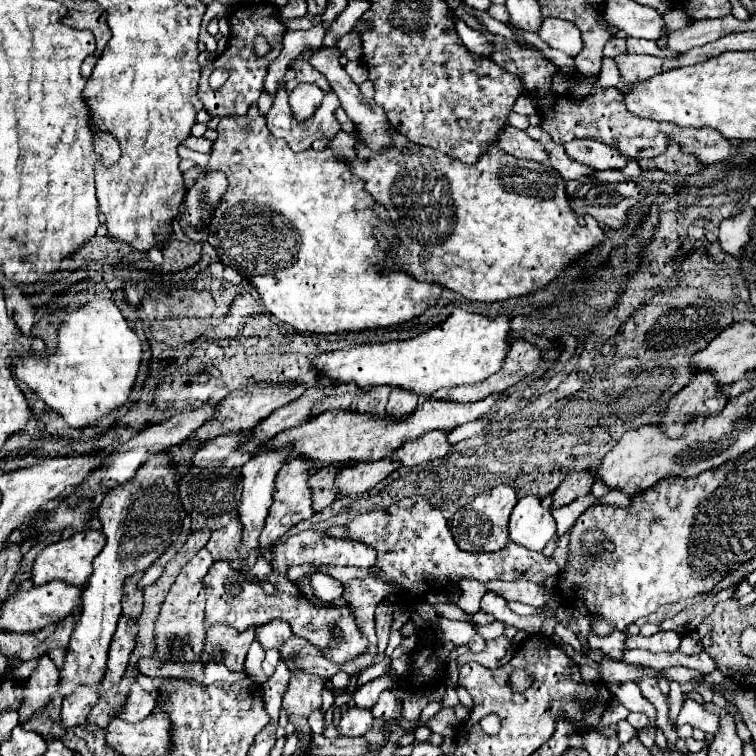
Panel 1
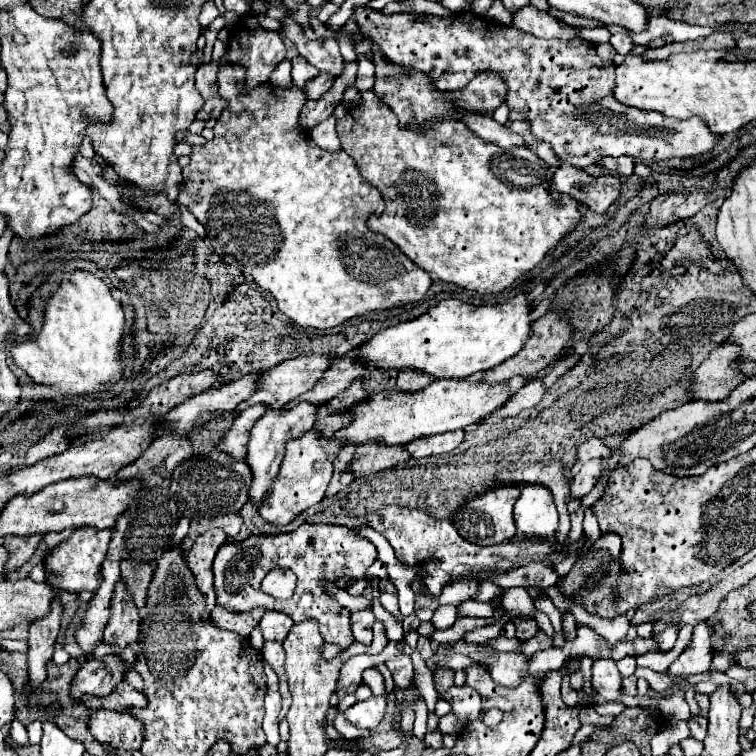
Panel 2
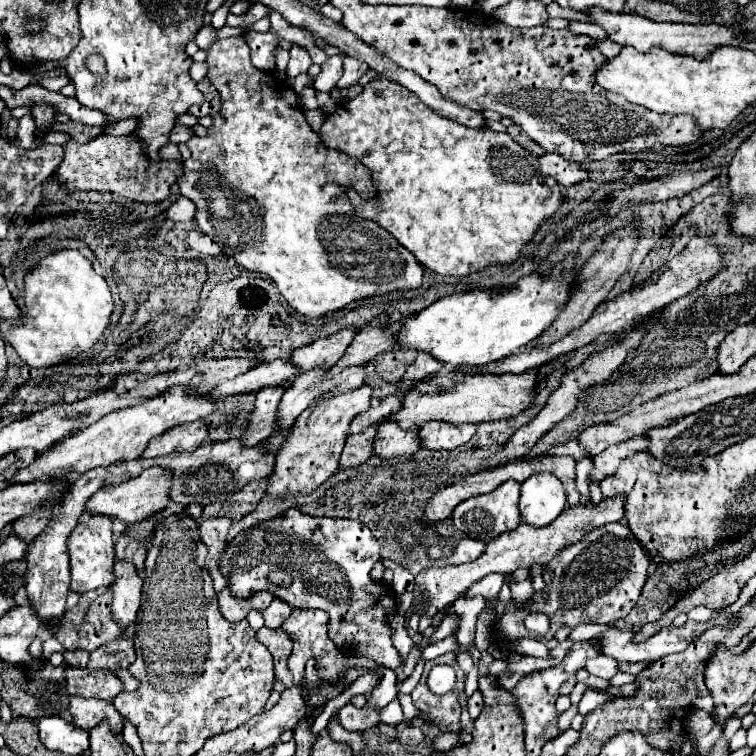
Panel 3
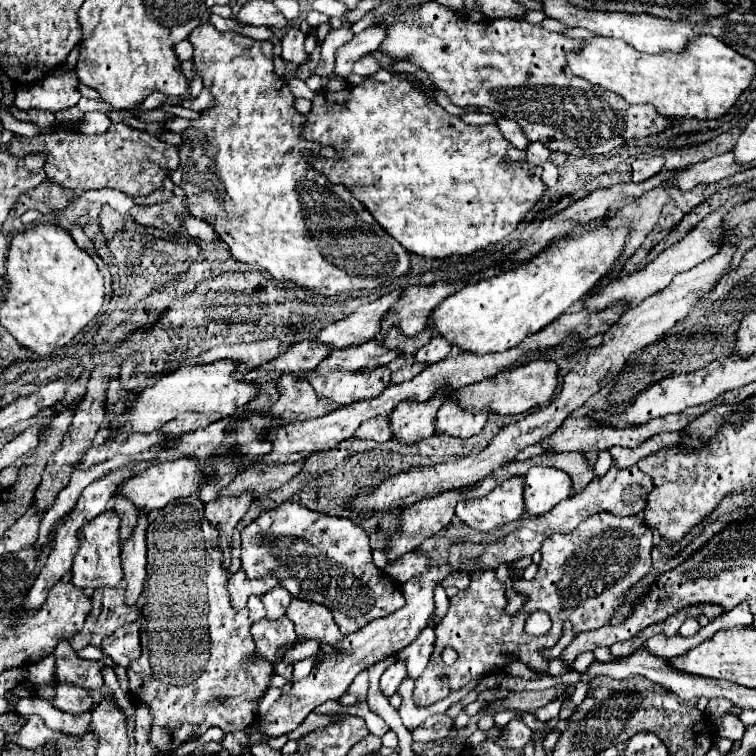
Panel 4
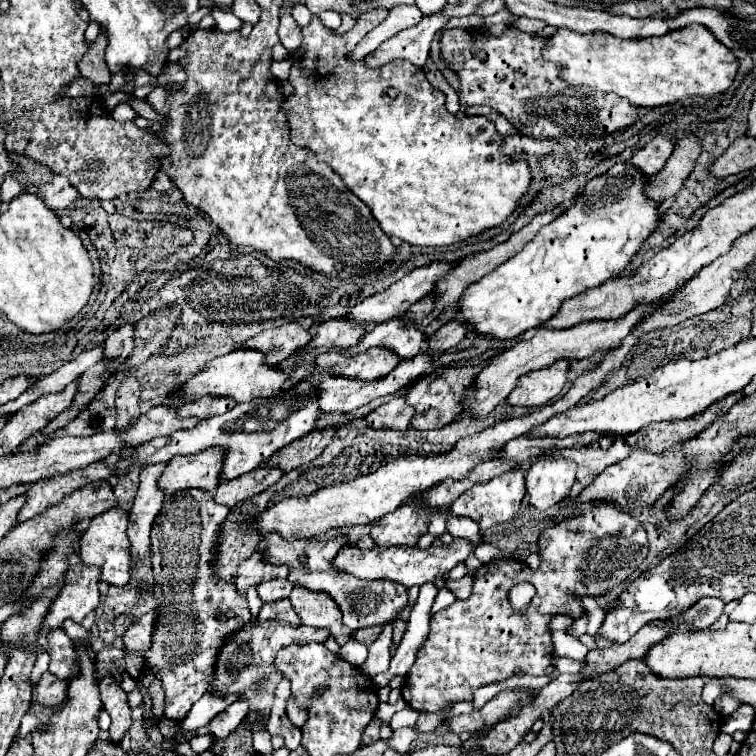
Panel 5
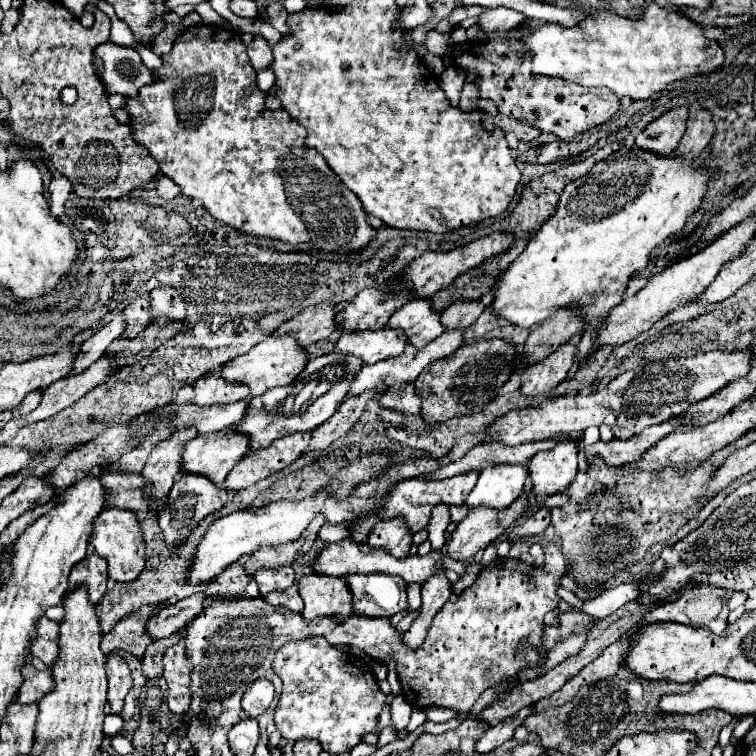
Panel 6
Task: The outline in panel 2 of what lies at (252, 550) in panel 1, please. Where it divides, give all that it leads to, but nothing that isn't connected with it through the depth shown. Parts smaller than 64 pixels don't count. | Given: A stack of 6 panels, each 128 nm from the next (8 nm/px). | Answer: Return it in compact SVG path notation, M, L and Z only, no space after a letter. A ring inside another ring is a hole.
M300 402L296 404L294 408L280 408L280 412L266 412L252 428L252 436L250 436L250 442L248 442L248 456L246 456L246 462L248 466L252 468L252 474L254 474L254 480L252 480L252 486L248 490L248 496L250 500L260 506L262 502L262 496L270 490L270 484L274 480L274 476L278 474L278 468L280 468L280 462L284 458L284 444L290 440L290 438L296 438L300 434L304 434L306 430L312 428L312 424L316 422L318 418L318 410L320 406L312 404L312 402Z

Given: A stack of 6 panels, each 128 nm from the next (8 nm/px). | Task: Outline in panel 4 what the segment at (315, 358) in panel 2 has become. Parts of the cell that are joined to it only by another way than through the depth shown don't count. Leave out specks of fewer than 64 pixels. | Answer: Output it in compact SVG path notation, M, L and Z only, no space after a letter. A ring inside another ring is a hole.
M394 290L388 296L382 296L374 302L360 306L356 312L348 314L346 318L328 324L318 334L316 340L324 342L324 344L332 344L334 348L344 348L344 346L362 344L362 342L370 340L372 336L376 336L380 332L384 316L392 308L392 304L396 304L400 300L400 296L402 296L402 290Z

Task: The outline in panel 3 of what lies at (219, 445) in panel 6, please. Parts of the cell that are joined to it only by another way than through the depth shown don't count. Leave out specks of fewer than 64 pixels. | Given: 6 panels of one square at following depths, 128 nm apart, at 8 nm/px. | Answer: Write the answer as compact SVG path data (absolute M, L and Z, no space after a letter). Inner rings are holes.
M152 466L152 468L146 468L136 478L130 478L120 484L104 486L86 502L86 510L90 514L96 512L96 514L104 514L104 516L122 520L126 524L136 524L136 522L144 520L144 516L152 516L152 512L162 512L168 506L168 502L170 502L168 488L172 488L172 472L168 472L168 468Z

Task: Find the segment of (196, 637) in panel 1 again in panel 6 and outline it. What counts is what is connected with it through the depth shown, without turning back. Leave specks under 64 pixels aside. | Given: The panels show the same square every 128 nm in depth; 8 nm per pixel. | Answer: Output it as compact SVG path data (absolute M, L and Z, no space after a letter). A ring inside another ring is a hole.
M294 432L292 436L284 436L284 440L276 440L268 448L262 448L256 456L244 456L228 474L224 486L226 488L244 488L268 476L268 472L278 472L292 464L306 448L308 440L312 440L312 432Z

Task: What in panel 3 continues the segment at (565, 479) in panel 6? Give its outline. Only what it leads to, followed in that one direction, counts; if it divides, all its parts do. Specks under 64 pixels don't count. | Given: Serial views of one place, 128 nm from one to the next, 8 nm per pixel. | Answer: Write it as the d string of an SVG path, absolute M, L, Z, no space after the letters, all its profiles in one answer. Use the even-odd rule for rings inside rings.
M534 474L522 482L520 514L522 522L532 526L546 526L564 510L566 492L560 480L552 474Z

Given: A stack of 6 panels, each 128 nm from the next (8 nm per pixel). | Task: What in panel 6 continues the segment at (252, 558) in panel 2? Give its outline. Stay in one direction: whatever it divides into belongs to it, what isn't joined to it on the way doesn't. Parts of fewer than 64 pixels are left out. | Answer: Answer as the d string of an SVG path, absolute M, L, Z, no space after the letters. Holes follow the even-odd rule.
M378 572L372 576L348 576L346 582L354 594L354 614L394 616L408 608L406 582L400 576Z

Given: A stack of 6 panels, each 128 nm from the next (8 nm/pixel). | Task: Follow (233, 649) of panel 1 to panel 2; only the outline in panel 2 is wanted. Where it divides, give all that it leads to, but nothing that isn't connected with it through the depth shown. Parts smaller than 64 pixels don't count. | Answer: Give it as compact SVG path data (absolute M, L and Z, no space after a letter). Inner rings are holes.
M216 604L210 618L224 630L238 632L240 636L250 636L252 628L260 622L262 614L264 614L262 608L258 610L254 608L252 612L226 612L226 608L220 608L220 604Z

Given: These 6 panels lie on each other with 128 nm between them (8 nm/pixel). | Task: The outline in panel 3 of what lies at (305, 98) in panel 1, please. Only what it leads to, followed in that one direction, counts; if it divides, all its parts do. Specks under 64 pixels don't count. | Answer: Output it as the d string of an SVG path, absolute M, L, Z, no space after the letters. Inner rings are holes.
M336 54L336 56L330 56L324 64L322 64L322 72L316 76L314 80L314 88L320 90L320 92L330 92L330 88L336 86L336 82L340 80L342 76L342 60L344 60L344 54Z

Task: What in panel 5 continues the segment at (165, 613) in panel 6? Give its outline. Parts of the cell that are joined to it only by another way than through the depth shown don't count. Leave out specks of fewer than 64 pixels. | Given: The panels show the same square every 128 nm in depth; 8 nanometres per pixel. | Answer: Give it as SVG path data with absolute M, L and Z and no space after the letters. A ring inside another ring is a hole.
M148 612L142 618L138 618L122 636L126 650L140 650L146 652L150 648L152 640L152 628L156 628L156 612Z

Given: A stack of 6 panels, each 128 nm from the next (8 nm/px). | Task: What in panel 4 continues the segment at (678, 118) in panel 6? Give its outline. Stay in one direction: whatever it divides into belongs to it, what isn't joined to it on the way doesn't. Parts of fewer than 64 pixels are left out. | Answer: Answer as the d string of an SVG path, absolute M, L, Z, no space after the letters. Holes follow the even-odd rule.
M654 156L648 160L634 160L632 162L632 182L644 182L652 176L656 176L664 168L664 158Z

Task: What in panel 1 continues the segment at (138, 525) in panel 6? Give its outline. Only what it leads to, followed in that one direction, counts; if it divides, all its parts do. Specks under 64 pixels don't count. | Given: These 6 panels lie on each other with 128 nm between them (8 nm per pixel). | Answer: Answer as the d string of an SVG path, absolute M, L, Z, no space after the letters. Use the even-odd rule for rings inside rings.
M90 530L90 532L76 532L70 538L62 538L50 546L46 546L40 556L34 562L32 570L32 582L36 586L42 586L52 580L64 580L66 584L76 584L82 586L88 584L88 576L92 576L92 560L96 558L96 552L104 548L104 534L100 530Z

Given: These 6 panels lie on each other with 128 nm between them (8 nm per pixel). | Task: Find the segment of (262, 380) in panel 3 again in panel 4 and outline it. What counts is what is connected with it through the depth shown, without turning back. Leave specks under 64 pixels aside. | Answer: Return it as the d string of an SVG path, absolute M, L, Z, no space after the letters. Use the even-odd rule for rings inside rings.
M302 340L282 352L276 360L260 366L260 372L278 372L278 374L304 374L314 370L328 356L328 348L320 348L320 344L312 340Z

